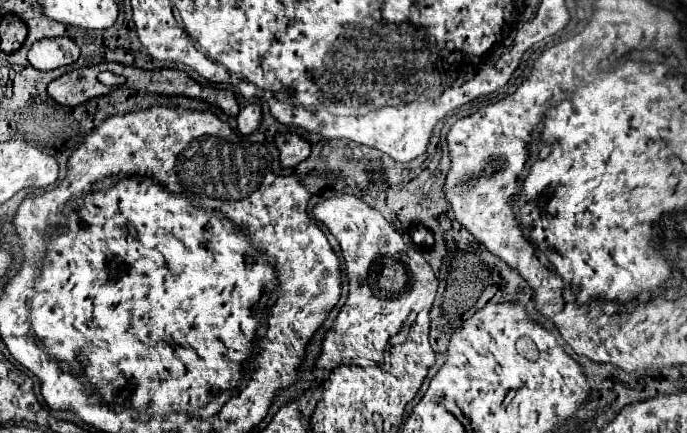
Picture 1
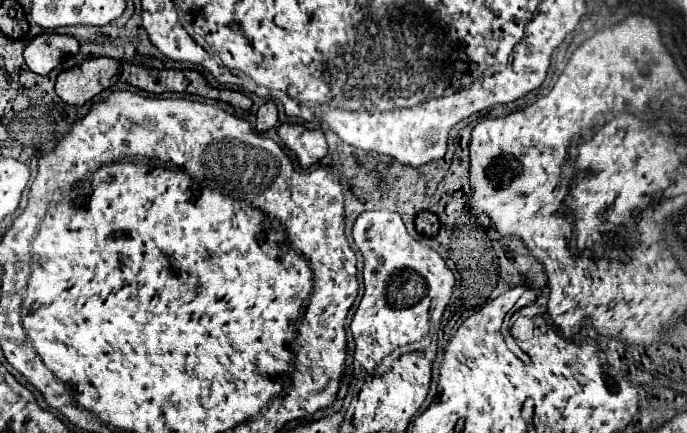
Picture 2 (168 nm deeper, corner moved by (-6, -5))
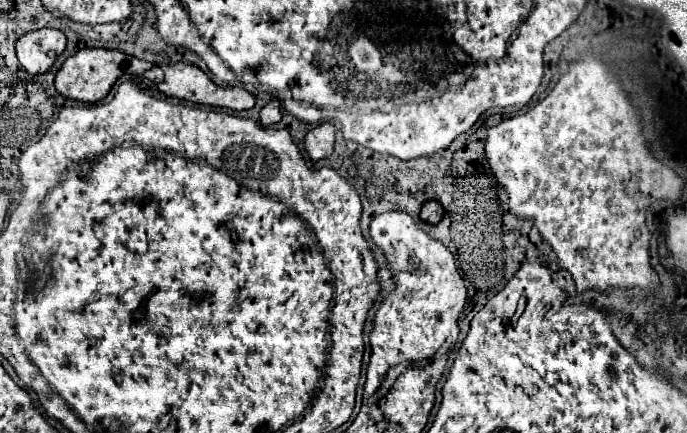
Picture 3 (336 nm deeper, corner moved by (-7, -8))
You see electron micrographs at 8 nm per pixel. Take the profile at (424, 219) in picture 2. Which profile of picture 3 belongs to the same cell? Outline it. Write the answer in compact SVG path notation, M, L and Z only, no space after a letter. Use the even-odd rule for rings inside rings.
M435 200L424 203L421 210L424 213L423 218L430 224L438 223L444 214L443 207Z

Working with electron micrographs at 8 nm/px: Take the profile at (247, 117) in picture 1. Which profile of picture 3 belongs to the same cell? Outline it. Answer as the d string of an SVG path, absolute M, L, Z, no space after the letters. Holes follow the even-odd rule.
M272 99L268 105L262 107L262 111L260 111L260 123L264 127L268 127L268 125L274 125L278 121L280 121L280 103L278 103L278 99Z

